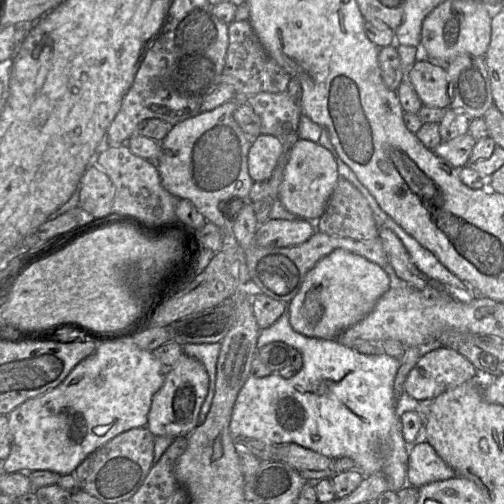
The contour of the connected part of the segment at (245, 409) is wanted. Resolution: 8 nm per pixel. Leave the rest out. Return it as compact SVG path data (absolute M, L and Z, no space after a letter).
M288 303L283 314L271 326L260 330L257 348L276 341L298 349L302 354L303 366L289 379L281 377L278 372L261 378L251 375L247 378L231 415L229 430L233 438L247 437L273 445L295 443L332 459L349 457L355 463L354 469L359 470L364 477L382 472L388 480L389 490L397 492L408 485L410 445L403 437L393 395L399 360L385 353L361 354L337 339L308 337L294 331L289 322Z

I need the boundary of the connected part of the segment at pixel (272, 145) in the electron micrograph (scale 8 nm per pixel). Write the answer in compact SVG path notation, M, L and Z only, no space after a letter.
M260 134L252 139L248 152L248 173L253 181L268 181L283 157L285 145L274 135Z

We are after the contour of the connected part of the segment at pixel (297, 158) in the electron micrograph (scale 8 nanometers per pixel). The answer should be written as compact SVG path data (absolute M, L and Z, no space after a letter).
M299 138L290 147L277 198L297 218L318 220L325 211L339 177L337 163L328 149L318 142Z

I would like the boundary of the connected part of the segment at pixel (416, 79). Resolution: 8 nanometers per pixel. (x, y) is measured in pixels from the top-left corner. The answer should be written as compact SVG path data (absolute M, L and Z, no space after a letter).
M418 60L407 75L423 105L448 109L450 106L450 82L447 64L431 60Z

